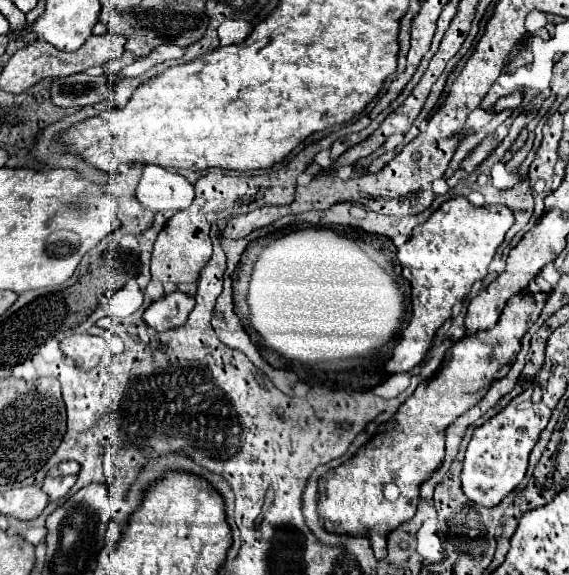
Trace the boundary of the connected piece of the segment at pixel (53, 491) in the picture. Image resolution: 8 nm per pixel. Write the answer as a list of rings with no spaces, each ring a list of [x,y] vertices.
[[[69,475],[69,477],[45,479],[43,491],[49,495],[49,499],[51,499],[53,503],[57,503],[57,501],[61,501],[61,499],[69,493],[69,489],[75,485],[75,481],[77,481],[77,477],[73,477],[73,475]]]

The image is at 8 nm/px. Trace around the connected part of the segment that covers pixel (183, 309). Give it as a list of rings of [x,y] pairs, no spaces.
[[[175,291],[171,295],[165,295],[161,301],[151,303],[143,313],[143,321],[157,333],[173,331],[173,329],[185,325],[193,307],[195,307],[193,297],[189,297],[181,291]]]

